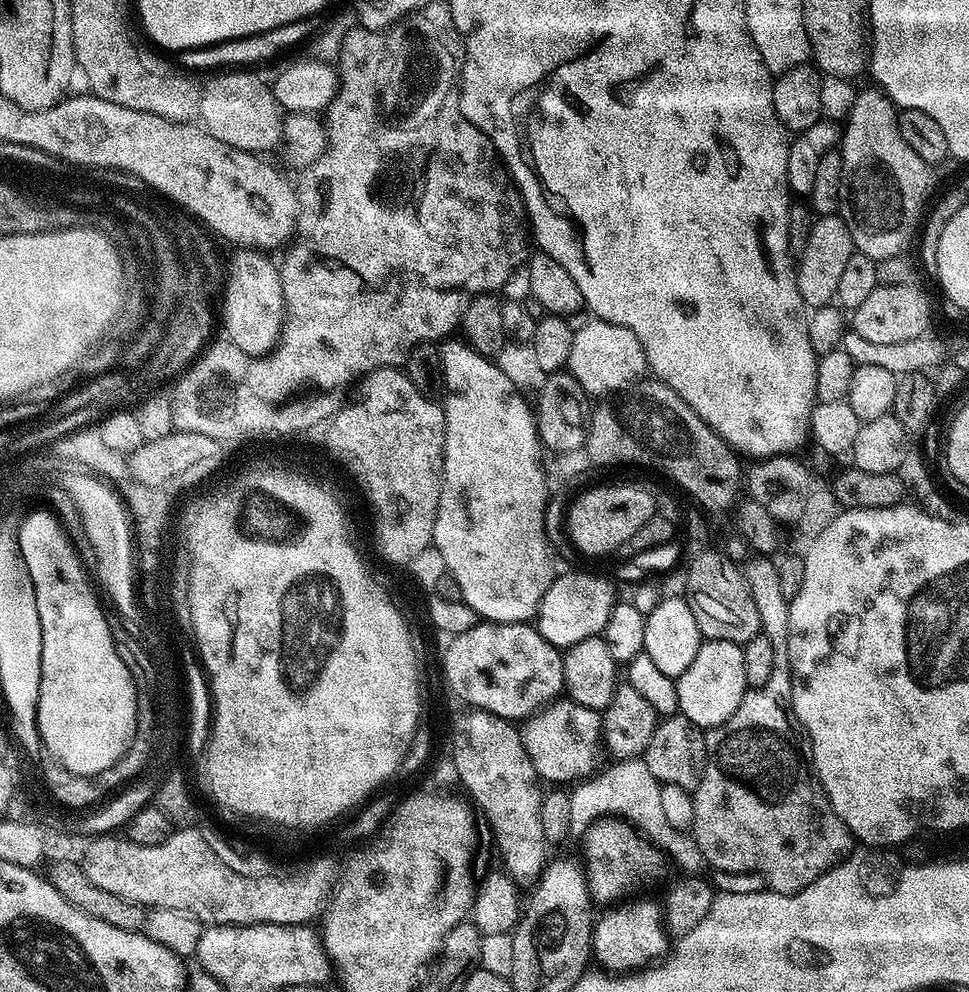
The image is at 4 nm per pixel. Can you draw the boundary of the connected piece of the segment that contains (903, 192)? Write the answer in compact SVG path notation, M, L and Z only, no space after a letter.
M871 87L865 92L857 91L853 95L853 106L842 124L838 151L842 158L840 206L846 226L850 230L852 247L855 251L869 256L871 260L877 261L901 255L911 240L913 243L922 220L922 213L925 211L924 199L928 196L930 165L922 158L918 158L918 154L910 150L906 138L902 138L896 117L898 109L890 97L885 96L879 87Z

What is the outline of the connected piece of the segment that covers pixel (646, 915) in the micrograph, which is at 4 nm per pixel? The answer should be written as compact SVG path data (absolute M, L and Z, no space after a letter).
M639 900L621 903L607 911L610 913L601 920L599 917L595 921L592 930L592 950L595 961L599 961L603 969L627 974L659 961L669 951L670 936L662 921L661 905L651 904L648 900Z

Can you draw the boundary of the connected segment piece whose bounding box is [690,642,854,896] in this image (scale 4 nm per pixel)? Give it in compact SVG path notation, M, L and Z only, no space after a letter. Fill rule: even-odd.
M776 642L774 643L774 670L770 670L770 678L766 678L766 682L762 682L762 686L749 688L744 693L738 710L734 710L734 714L730 714L730 718L726 718L726 722L722 722L722 726L710 728L704 732L708 759L704 761L704 773L698 782L696 791L692 793L694 818L690 835L696 840L698 849L704 855L704 863L709 869L717 868L720 872L757 872L768 883L765 885L771 891L792 896L795 892L801 892L803 888L813 884L819 876L825 876L835 864L849 859L853 855L853 834L846 826L846 822L842 822L842 818L838 818L830 798L825 794L820 781L810 771L805 757L804 760L800 757L800 740L802 744L801 729L796 723L795 716L792 715L792 667L788 661L788 645L784 642Z

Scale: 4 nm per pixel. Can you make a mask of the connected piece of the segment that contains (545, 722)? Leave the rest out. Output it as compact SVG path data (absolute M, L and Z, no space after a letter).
M557 698L540 711L527 717L523 721L519 733L526 754L530 754L530 762L534 762L537 777L541 781L553 780L556 783L553 785L564 786L567 780L579 781L593 771L591 768L596 764L596 746L598 748L602 742L602 716L601 713L590 710L586 706L578 706L578 702L567 698Z

